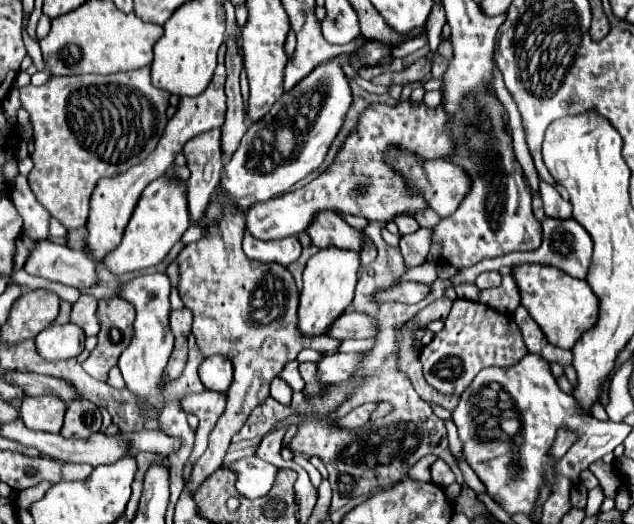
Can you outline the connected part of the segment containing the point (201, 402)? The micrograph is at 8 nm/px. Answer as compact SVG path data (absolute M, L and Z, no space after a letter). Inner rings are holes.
M202 391L198 395L186 395L180 399L180 407L184 413L192 413L200 419L200 425L196 429L196 443L194 443L194 451L192 451L188 463L184 468L184 485L188 483L192 465L196 459L200 457L200 453L204 453L206 445L208 445L208 433L214 429L216 421L220 419L220 415L224 413L226 407L226 397L224 393L218 391Z

